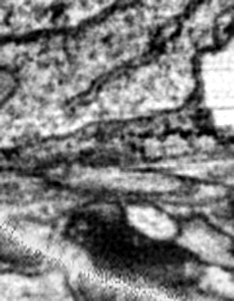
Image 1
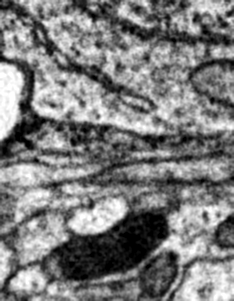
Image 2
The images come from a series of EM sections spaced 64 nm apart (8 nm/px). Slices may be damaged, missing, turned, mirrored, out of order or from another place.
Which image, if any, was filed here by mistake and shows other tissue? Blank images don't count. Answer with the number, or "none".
none

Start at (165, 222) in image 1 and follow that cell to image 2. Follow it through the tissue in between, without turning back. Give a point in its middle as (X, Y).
(105, 214)

